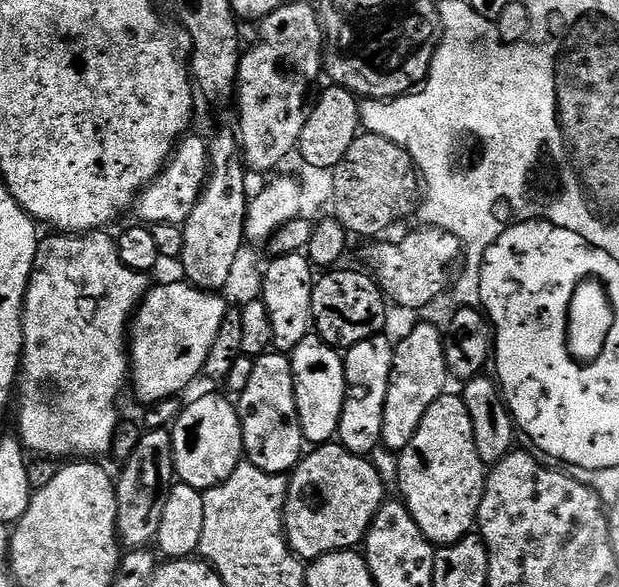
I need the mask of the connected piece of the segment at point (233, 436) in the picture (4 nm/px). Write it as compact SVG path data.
M199 396L180 411L170 429L171 449L178 483L206 490L225 482L237 466L244 463L243 431L239 410L223 396Z

